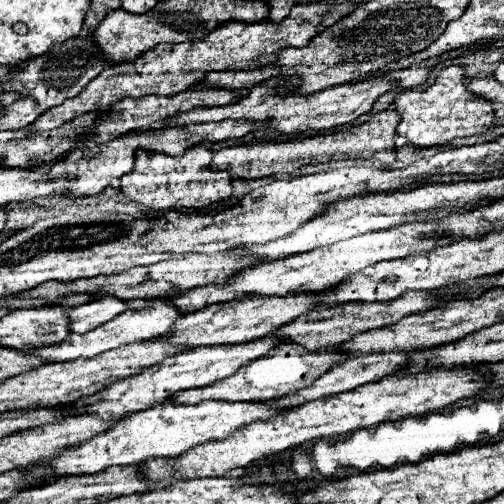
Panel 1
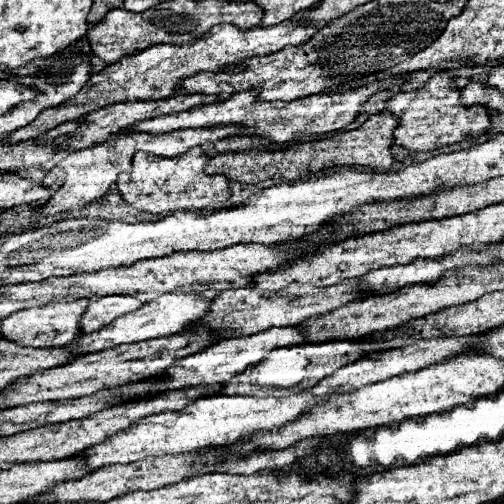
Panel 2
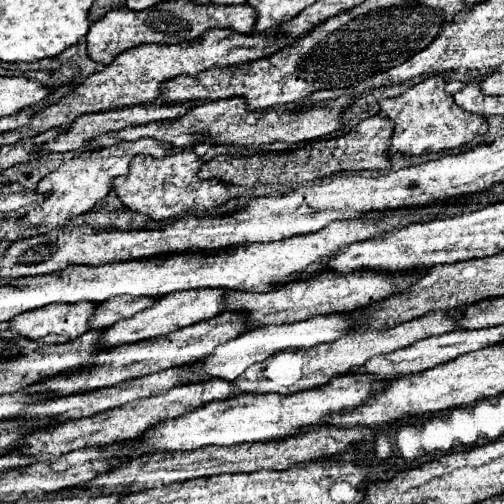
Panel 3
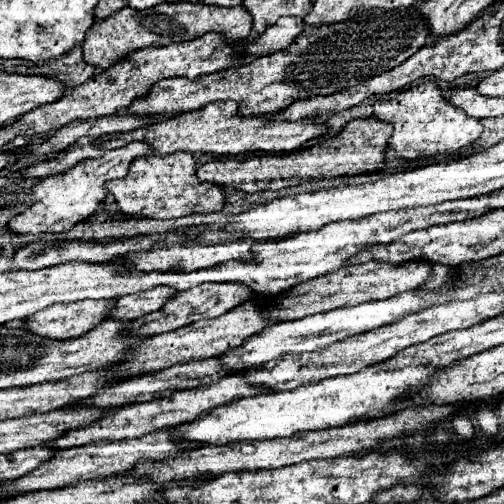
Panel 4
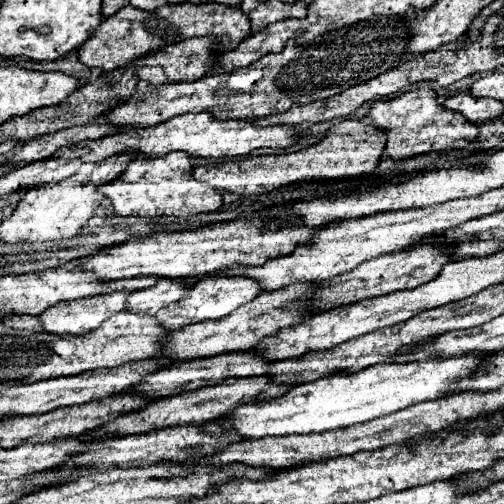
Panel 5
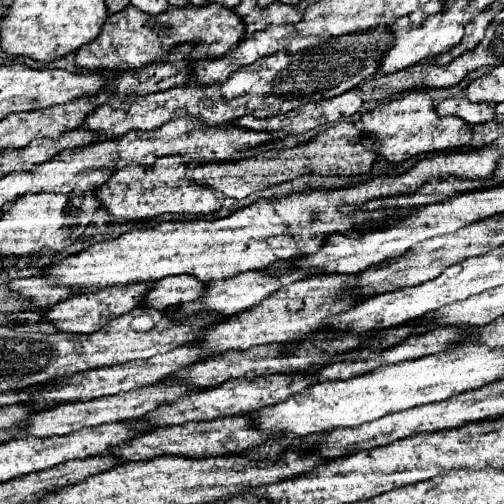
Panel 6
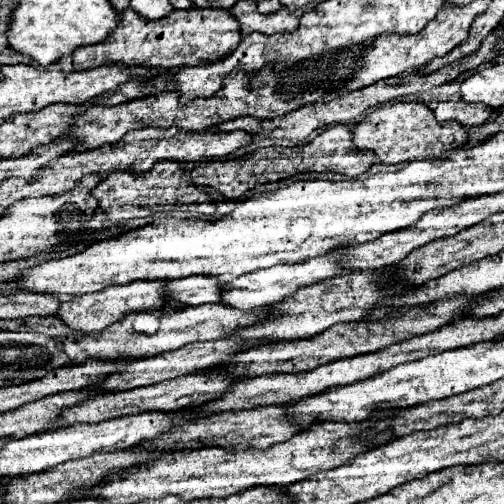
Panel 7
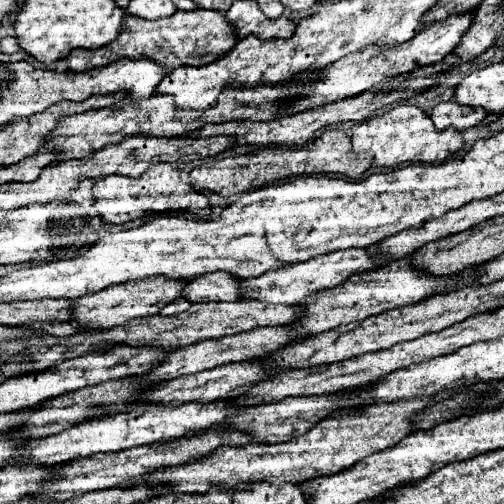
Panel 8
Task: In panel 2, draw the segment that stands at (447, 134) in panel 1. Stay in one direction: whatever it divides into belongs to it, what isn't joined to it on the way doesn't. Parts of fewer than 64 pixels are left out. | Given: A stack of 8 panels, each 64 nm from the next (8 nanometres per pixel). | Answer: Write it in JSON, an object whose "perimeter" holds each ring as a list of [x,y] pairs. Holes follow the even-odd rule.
{"perimeter":[[[442,70],[434,74],[424,88],[414,92],[398,92],[386,100],[386,110],[398,118],[398,128],[394,130],[394,142],[400,148],[412,152],[428,152],[444,146],[458,144],[472,136],[482,136],[490,130],[490,118],[484,108],[464,108],[458,100],[458,90],[450,86],[452,74]]]}

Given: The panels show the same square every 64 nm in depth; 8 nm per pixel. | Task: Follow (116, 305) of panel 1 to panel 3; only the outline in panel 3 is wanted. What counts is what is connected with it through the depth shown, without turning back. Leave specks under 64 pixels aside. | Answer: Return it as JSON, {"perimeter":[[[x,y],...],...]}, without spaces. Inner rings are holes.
{"perimeter":[[[114,296],[112,300],[106,300],[100,304],[100,312],[96,312],[96,320],[92,320],[92,328],[108,328],[110,324],[130,318],[144,308],[150,308],[158,302],[158,298],[148,298],[148,296]]]}

